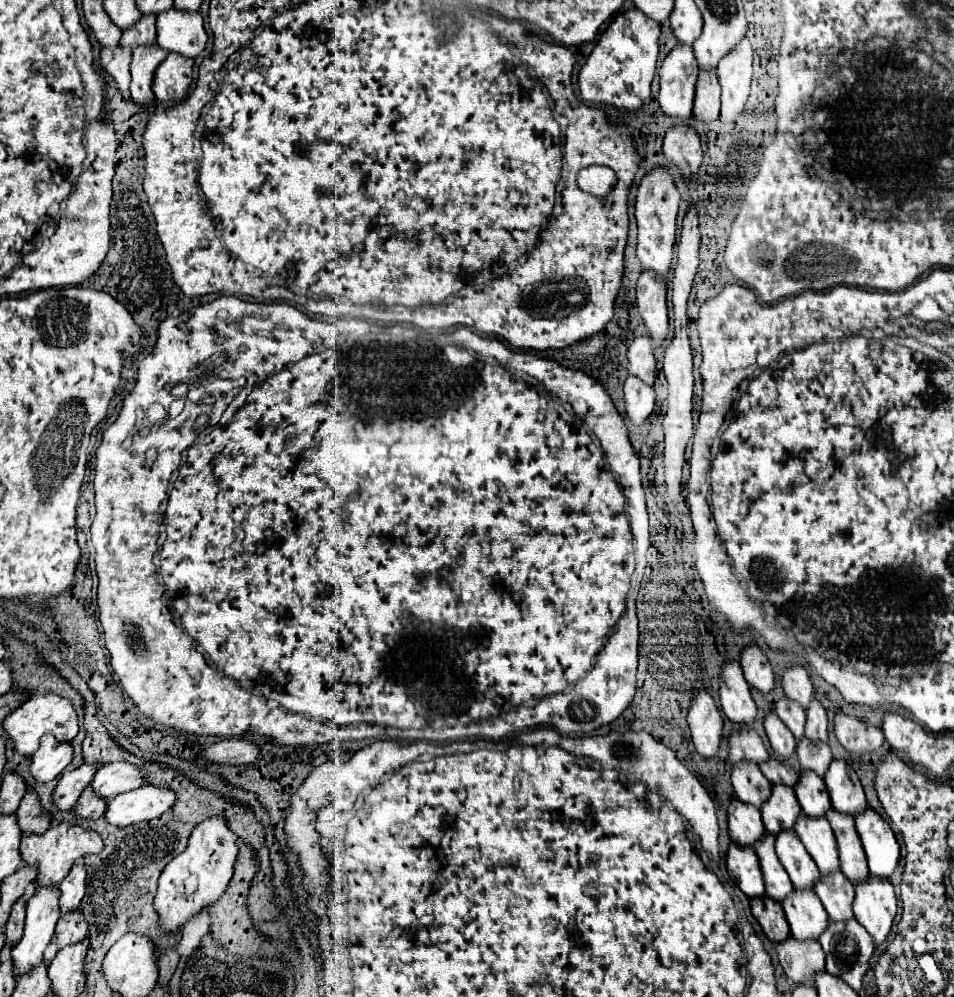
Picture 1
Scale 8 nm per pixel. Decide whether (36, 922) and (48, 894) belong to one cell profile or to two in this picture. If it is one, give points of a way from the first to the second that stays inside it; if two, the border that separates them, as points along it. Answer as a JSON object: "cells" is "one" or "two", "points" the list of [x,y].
{"cells":"one","points":[[32,920]]}

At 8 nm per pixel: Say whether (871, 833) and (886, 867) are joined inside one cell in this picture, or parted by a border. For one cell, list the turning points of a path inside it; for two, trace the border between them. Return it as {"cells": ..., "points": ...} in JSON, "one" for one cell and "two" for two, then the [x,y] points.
{"cells":"one","points":[[880,850]]}

